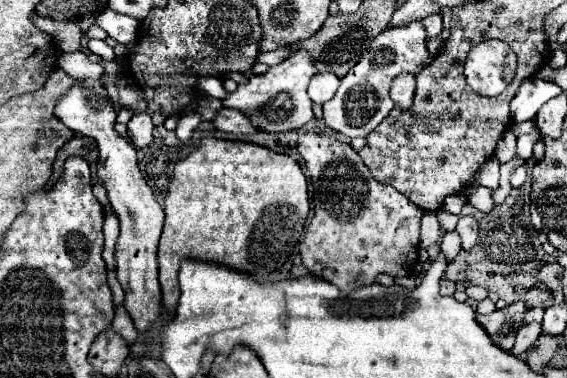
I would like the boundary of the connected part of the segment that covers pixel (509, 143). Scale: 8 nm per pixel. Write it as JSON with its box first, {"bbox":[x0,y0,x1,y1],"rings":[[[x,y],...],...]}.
{"bbox":[495,130,517,164],"rings":[[[507,130],[501,136],[501,140],[497,142],[497,150],[495,150],[495,152],[499,152],[499,164],[505,164],[507,160],[511,160],[515,156],[515,150],[517,150],[515,148],[515,136],[511,130]]]}

